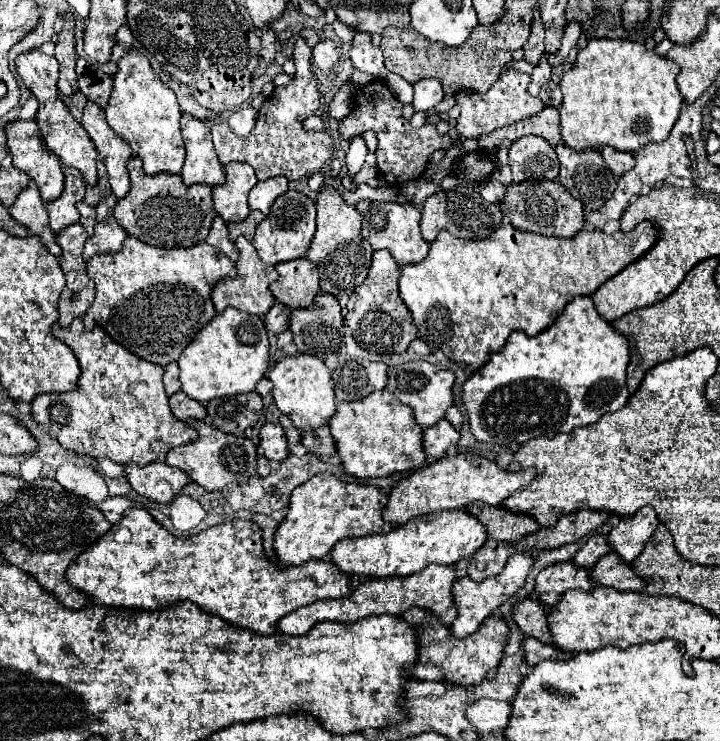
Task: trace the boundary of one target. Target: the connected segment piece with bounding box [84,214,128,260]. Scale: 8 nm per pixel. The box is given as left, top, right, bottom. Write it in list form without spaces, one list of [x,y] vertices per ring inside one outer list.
[[[110,214],[104,222],[96,224],[96,234],[92,238],[86,240],[84,246],[84,260],[96,256],[96,254],[110,254],[110,252],[118,252],[124,246],[126,240],[126,232],[124,228],[116,222],[116,218]]]

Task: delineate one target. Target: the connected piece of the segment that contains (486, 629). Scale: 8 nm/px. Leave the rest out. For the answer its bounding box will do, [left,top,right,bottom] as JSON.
[400,608,510,686]

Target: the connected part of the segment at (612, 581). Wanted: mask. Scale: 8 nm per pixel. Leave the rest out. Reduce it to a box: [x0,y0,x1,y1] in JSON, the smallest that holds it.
[590,552,644,592]

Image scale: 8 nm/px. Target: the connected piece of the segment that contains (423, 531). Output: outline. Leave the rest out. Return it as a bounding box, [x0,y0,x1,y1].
[330,508,488,576]

